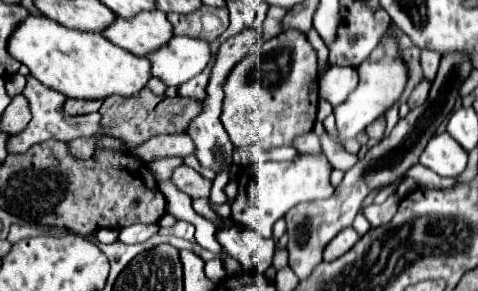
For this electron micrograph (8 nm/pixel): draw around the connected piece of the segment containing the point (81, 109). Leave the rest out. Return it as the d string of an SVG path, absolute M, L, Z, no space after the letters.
M68 99L64 103L64 113L68 115L86 115L86 113L94 113L98 111L102 105L102 101L84 101L84 99Z

